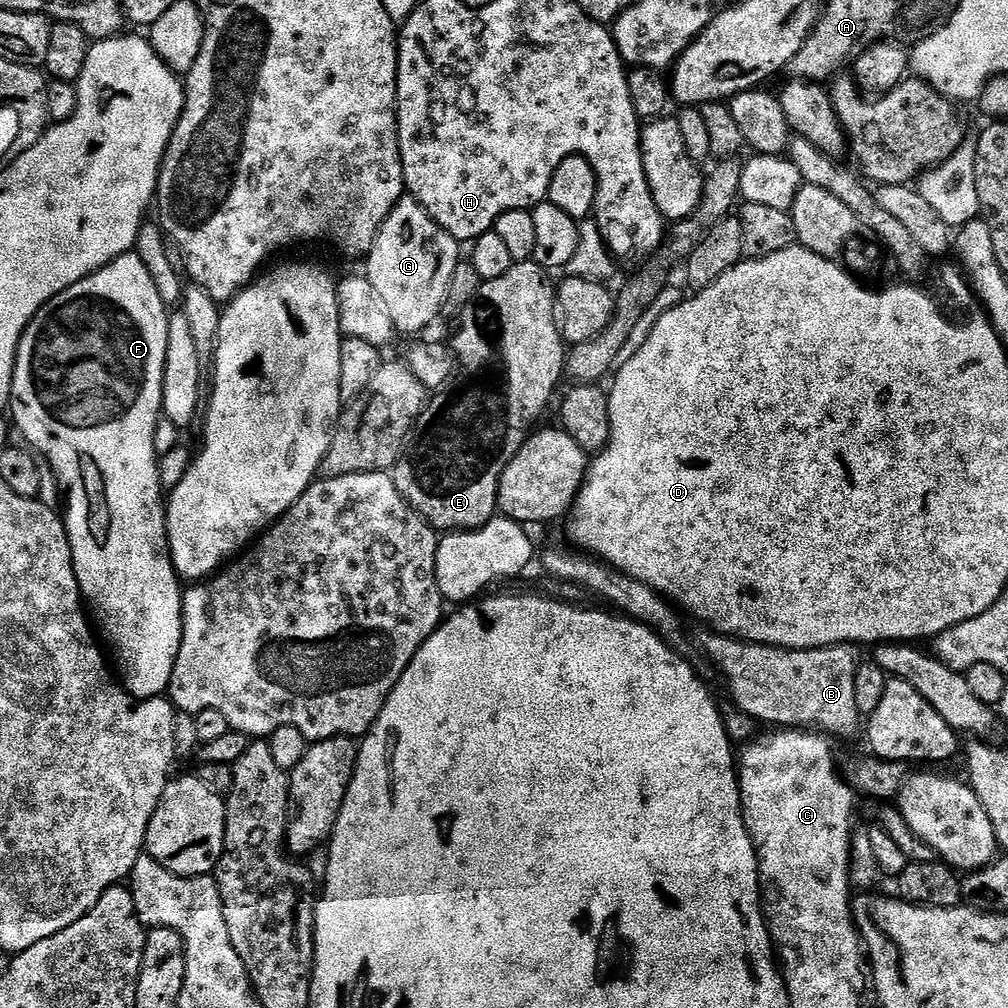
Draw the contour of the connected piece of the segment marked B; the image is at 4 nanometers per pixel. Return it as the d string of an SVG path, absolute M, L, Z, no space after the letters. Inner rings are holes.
M708 634L704 640L704 652L712 659L712 664L724 675L728 683L731 703L746 714L753 716L764 726L777 729L798 728L819 730L829 737L852 736L861 731L862 717L854 702L854 678L858 667L857 649L846 644L831 644L828 648L771 648L768 644L751 644L745 640L735 640L732 636Z

